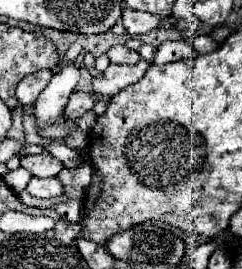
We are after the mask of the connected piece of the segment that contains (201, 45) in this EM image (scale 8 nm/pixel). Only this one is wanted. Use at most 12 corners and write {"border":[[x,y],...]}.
{"border":[[192,36],[190,42],[198,54],[218,46],[210,36]]}

